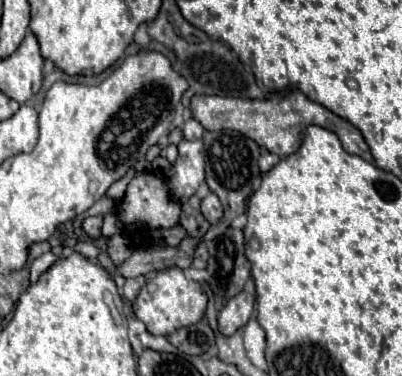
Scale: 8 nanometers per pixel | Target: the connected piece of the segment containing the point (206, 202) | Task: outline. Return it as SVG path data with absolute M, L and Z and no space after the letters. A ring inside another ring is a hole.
M209 192L209 194L201 200L201 212L203 212L203 216L205 216L211 224L217 224L217 222L219 222L219 218L223 216L223 206L221 206L217 194Z

